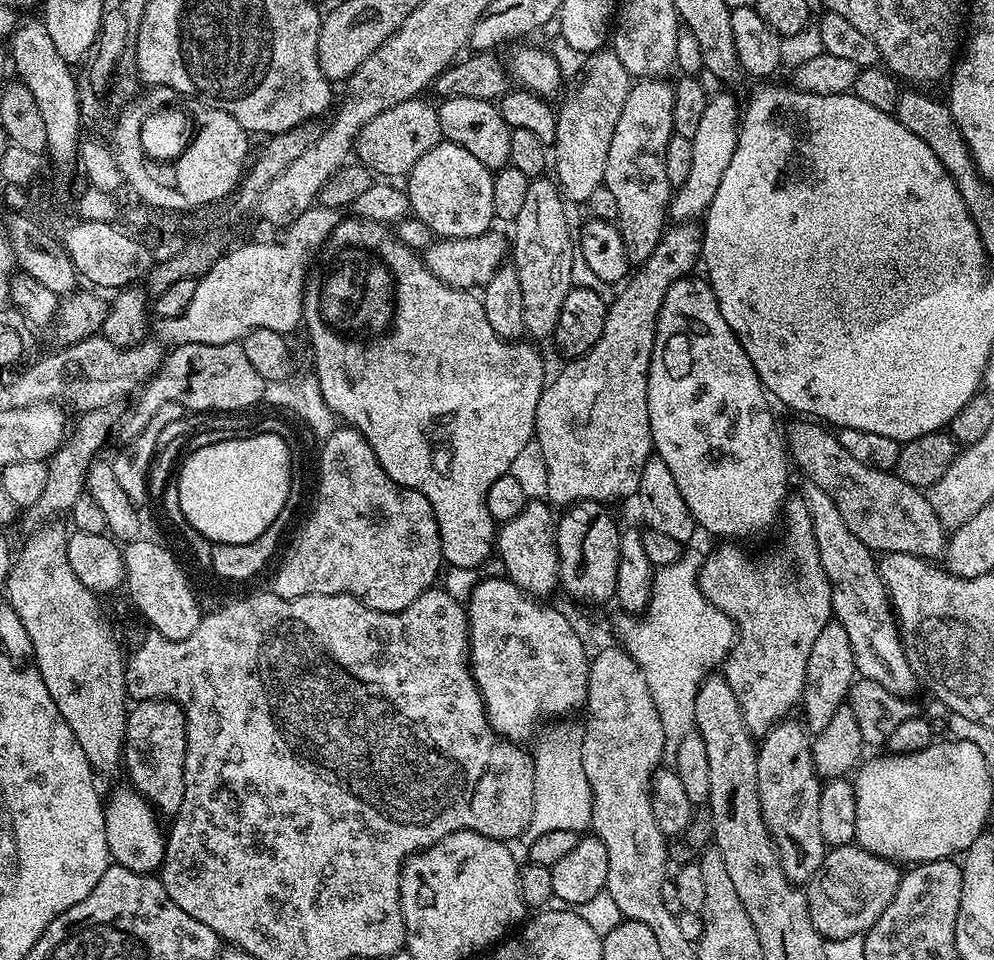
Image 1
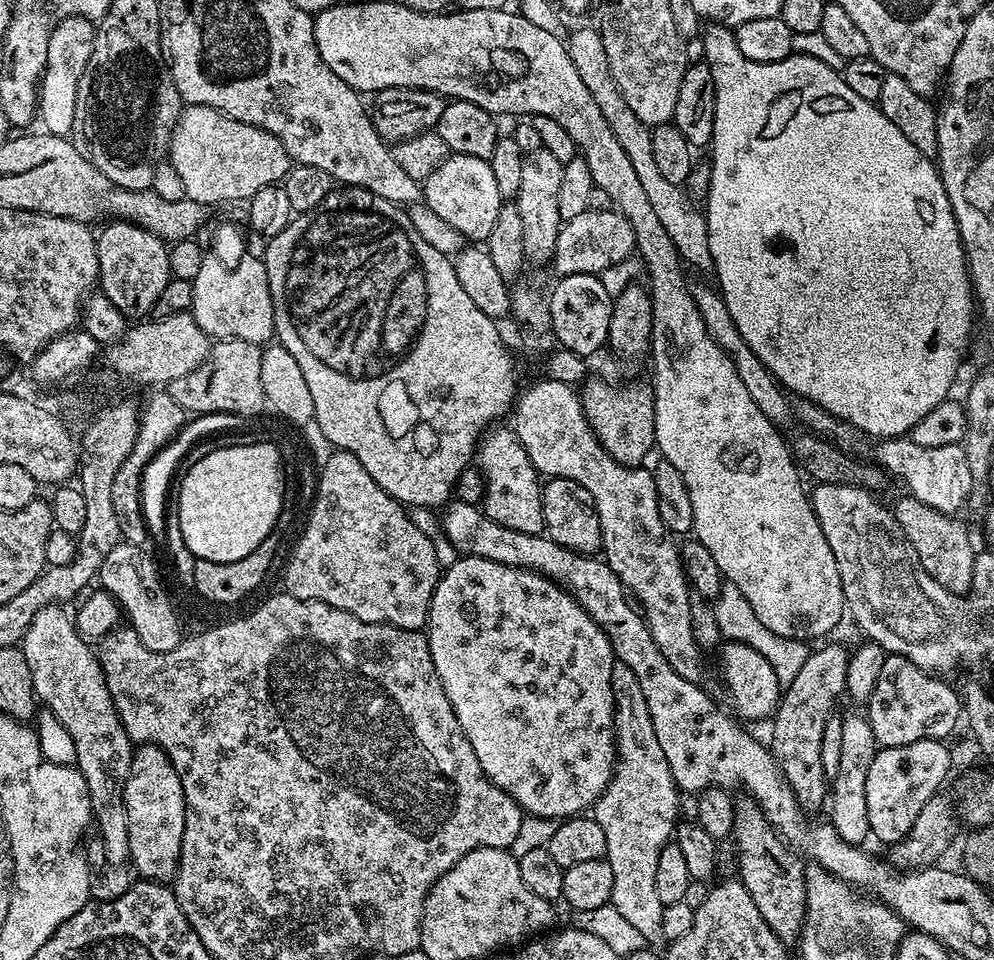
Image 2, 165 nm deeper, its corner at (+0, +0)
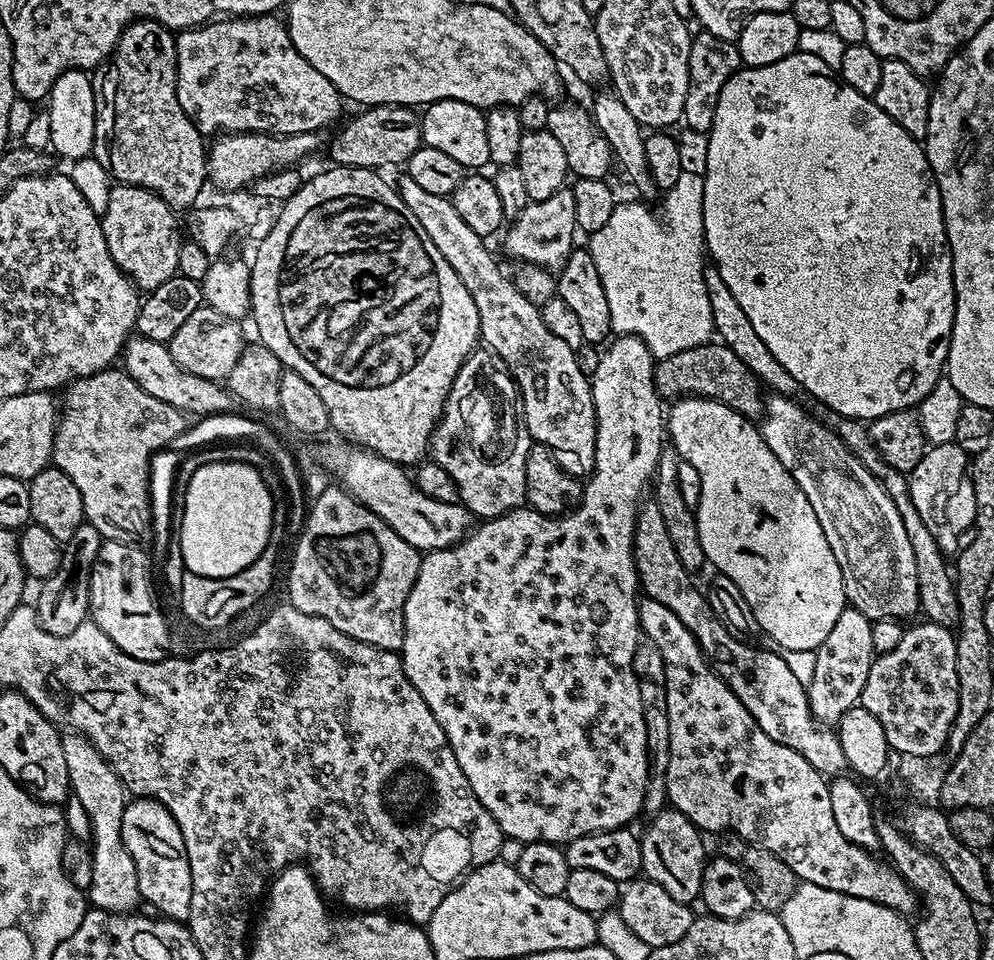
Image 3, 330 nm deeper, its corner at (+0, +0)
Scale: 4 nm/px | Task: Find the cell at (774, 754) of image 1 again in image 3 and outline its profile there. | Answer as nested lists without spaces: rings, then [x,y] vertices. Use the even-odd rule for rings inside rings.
[[[846,606],[838,617],[838,622],[834,622],[834,630],[830,630],[826,642],[822,642],[815,653],[814,678],[810,678],[806,686],[810,710],[821,725],[836,726],[839,725],[842,714],[859,705],[866,678],[870,678],[870,666],[877,655],[874,650],[872,621],[856,608]]]

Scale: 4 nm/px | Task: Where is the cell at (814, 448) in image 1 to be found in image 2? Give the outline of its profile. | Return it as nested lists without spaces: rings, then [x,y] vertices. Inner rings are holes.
[[[911,494],[904,497],[894,505],[896,521],[902,526],[906,538],[916,547],[920,556],[920,565],[942,586],[947,592],[956,596],[965,595],[972,590],[974,578],[974,562],[978,551],[977,545],[972,545],[972,536],[962,521],[956,520],[955,515],[939,512],[926,502],[920,502]]]

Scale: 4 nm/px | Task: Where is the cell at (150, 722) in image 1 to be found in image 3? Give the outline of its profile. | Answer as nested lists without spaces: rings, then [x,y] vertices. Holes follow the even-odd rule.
[[[148,796],[129,799],[122,814],[122,842],[134,858],[138,870],[138,890],[140,899],[149,904],[161,917],[169,920],[187,921],[190,914],[190,894],[192,875],[186,846],[182,842],[182,830],[174,822],[174,814],[162,806],[162,802]]]

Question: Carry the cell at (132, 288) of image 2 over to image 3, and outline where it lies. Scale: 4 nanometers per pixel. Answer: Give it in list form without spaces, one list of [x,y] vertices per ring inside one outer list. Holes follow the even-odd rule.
[[[113,183],[106,210],[100,216],[100,225],[106,238],[106,246],[110,250],[110,258],[114,258],[114,262],[132,279],[137,289],[157,288],[162,286],[162,282],[166,282],[166,278],[177,275],[182,238],[180,238],[180,228],[176,225],[176,216],[177,213],[173,208],[162,202],[158,194],[138,186]]]

